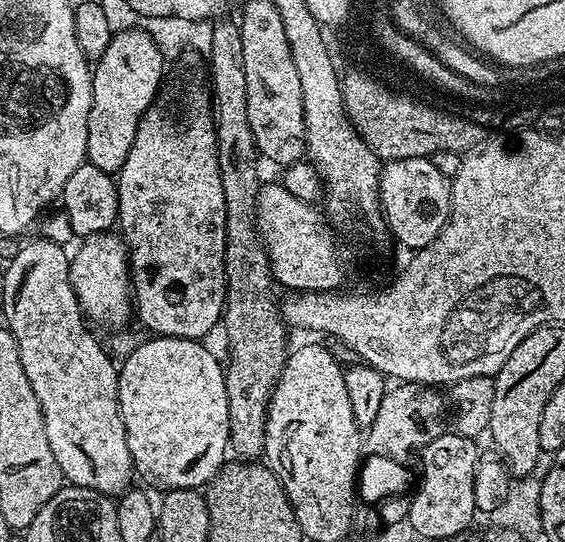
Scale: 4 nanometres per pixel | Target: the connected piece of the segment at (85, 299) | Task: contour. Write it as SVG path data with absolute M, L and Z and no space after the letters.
M99 232L85 237L70 261L70 281L82 313L95 325L123 329L132 318L132 290L129 283L129 251L125 241L114 232Z

